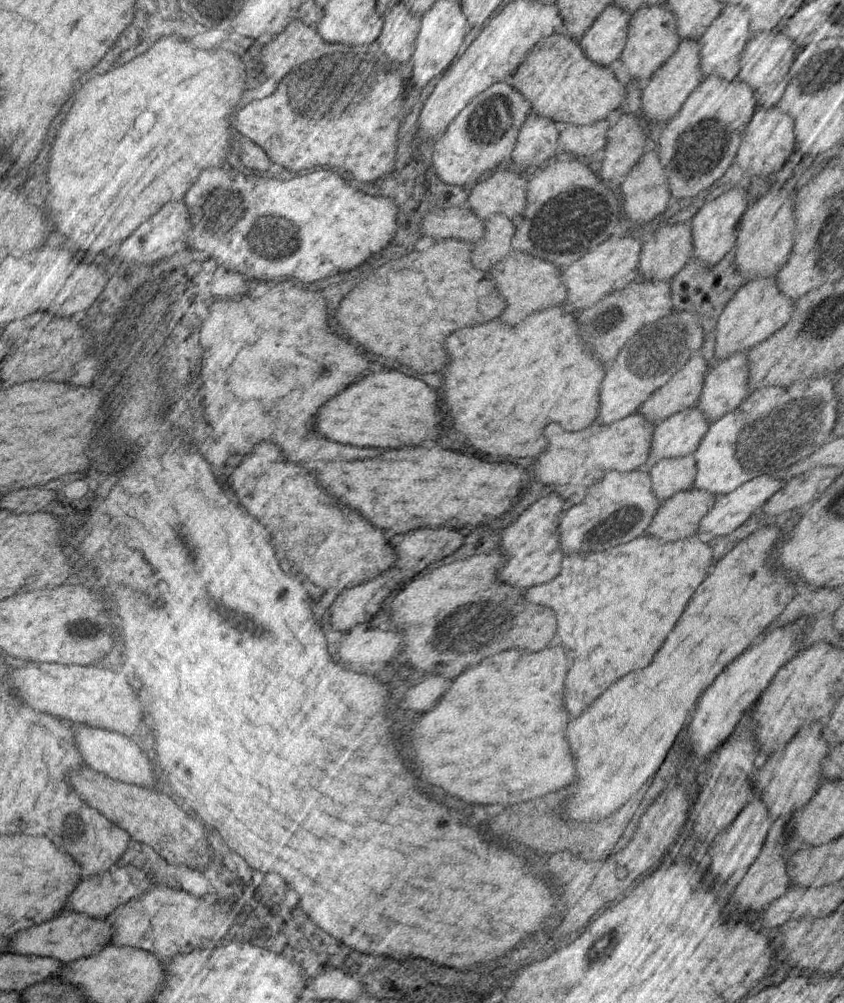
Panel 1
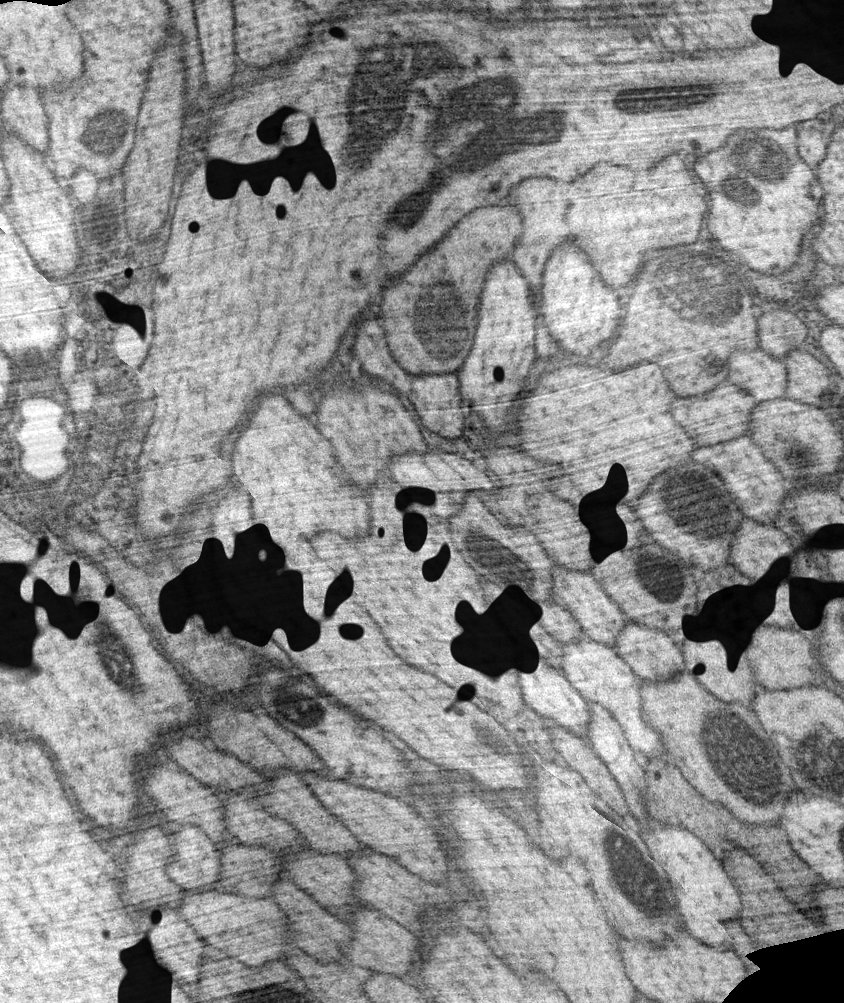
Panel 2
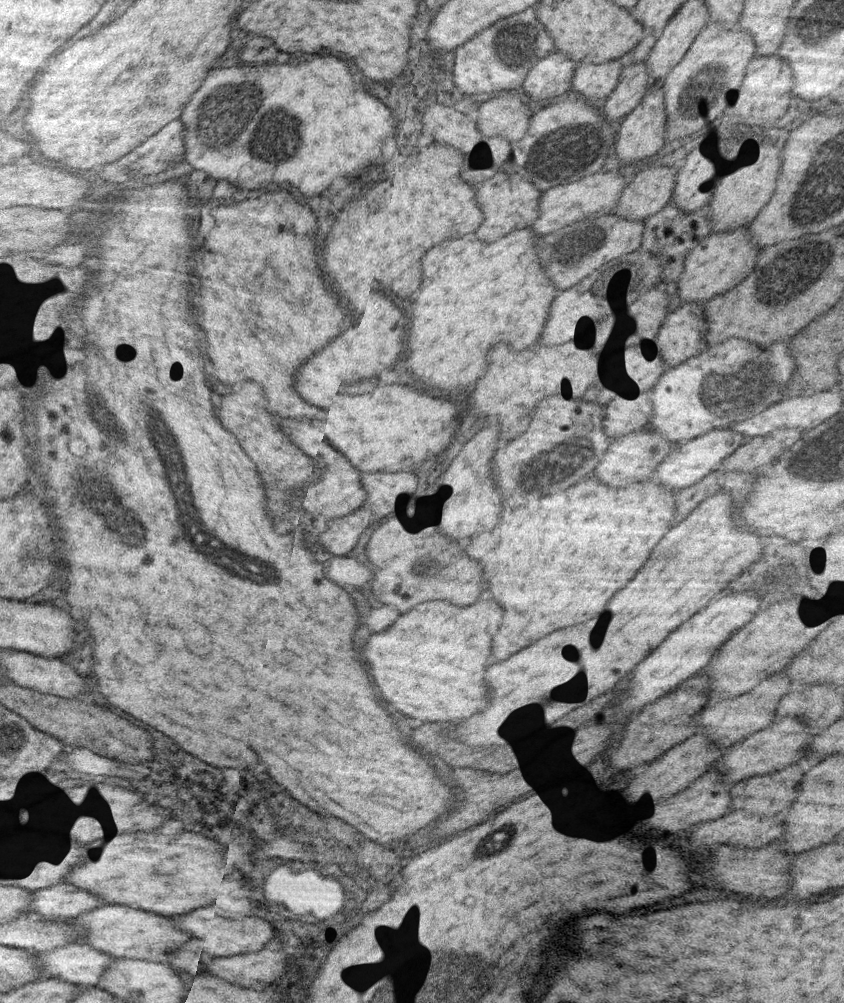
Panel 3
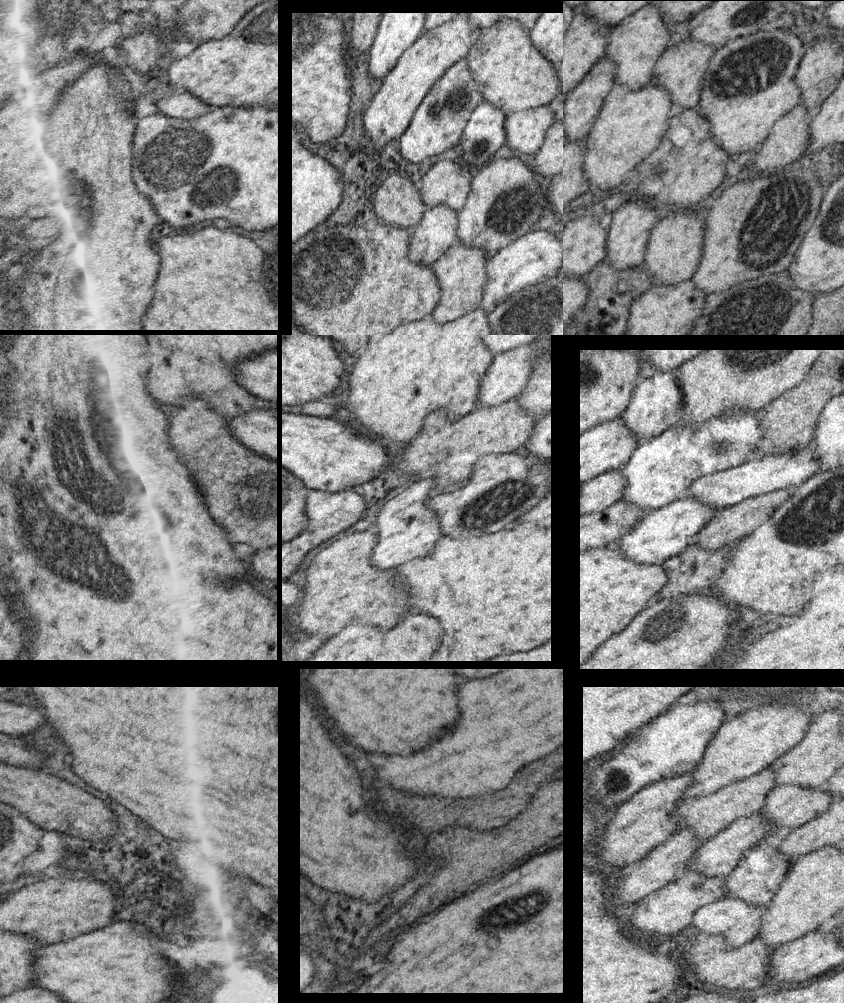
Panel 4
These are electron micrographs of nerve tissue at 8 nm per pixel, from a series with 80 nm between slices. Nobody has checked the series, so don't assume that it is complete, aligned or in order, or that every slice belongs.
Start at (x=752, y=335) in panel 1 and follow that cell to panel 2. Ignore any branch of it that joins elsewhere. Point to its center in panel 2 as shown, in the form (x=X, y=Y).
(x=719, y=663)

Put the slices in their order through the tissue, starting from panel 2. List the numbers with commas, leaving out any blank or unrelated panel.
2, 4, 3, 1

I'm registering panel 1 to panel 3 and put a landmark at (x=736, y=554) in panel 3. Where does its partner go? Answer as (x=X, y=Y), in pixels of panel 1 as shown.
(x=758, y=609)

